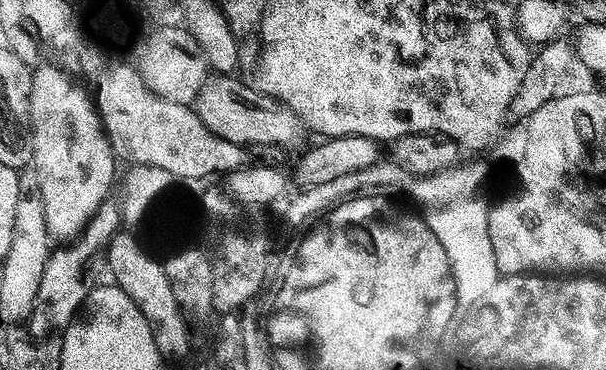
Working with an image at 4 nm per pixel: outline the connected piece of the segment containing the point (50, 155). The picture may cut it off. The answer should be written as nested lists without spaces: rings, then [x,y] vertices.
[[[50,69],[53,69],[50,73],[38,72],[33,78],[33,95],[39,114],[35,166],[43,183],[49,236],[54,242],[70,243],[85,232],[89,222],[109,201],[109,192],[115,189],[113,172],[118,162],[94,98],[90,94],[88,97],[66,70]]]

